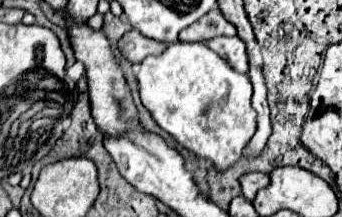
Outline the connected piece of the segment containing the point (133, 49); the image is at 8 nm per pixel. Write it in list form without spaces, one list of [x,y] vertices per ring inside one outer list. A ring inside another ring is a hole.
[[[137,30],[127,32],[127,34],[121,38],[121,42],[119,42],[121,54],[123,54],[129,62],[133,62],[133,64],[143,62],[143,60],[145,60],[147,56],[151,56],[151,54],[161,54],[161,52],[165,52],[165,48],[167,48],[165,42],[149,40],[149,38],[145,38],[145,36],[141,36],[141,32],[137,32]]]

